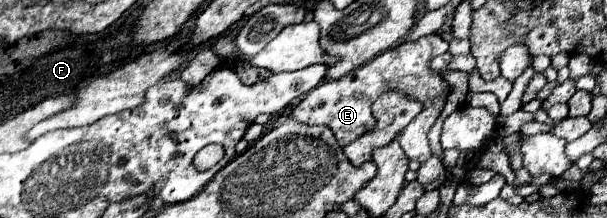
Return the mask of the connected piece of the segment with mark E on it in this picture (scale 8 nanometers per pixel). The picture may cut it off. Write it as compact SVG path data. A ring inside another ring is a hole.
M435 33L425 35L411 43L397 45L377 55L369 63L353 69L351 73L347 73L337 81L323 81L293 109L291 115L309 125L327 125L335 133L337 143L345 147L349 141L360 137L375 126L375 118L372 114L373 101L377 101L377 97L381 97L383 93L399 91L405 97L419 101L423 105L423 111L405 129L397 133L397 139L409 159L417 159L419 163L425 163L431 157L427 133L433 121L441 115L449 91L449 85L439 77L439 73L435 73L429 67L429 63L437 55L443 55L445 51L447 51L447 41Z

